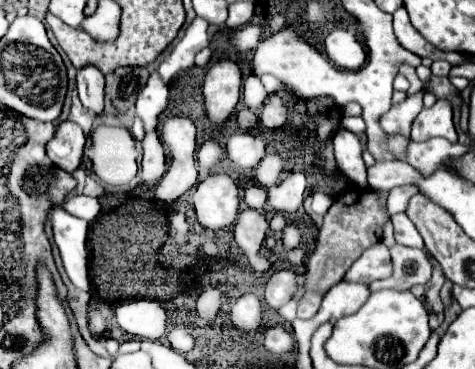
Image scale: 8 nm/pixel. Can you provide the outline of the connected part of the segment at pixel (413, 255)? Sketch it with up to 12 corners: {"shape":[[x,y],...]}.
{"shape":[[390,247],[394,271],[370,289],[408,291],[426,285],[432,263],[424,249]]}

